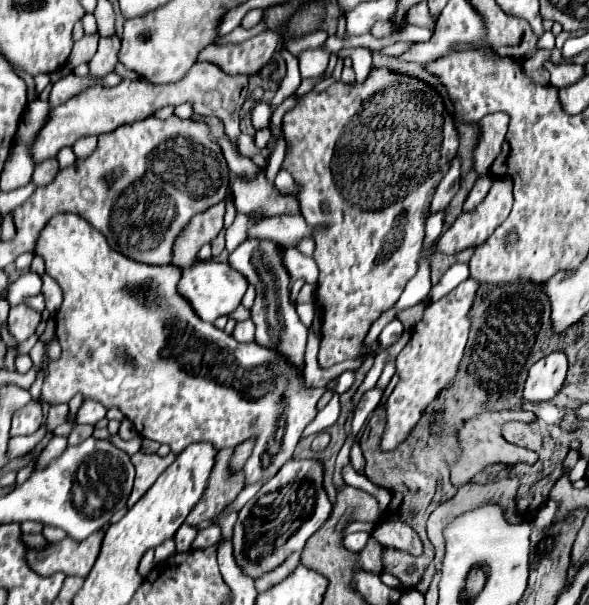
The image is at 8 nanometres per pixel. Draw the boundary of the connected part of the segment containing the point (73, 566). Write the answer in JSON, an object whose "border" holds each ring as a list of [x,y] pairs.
{"border":[[[96,531],[84,541],[74,541],[66,537],[62,543],[54,543],[46,549],[32,549],[28,553],[28,563],[38,575],[54,575],[58,571],[66,575],[86,577],[98,559],[98,549],[102,547],[104,531]]]}

